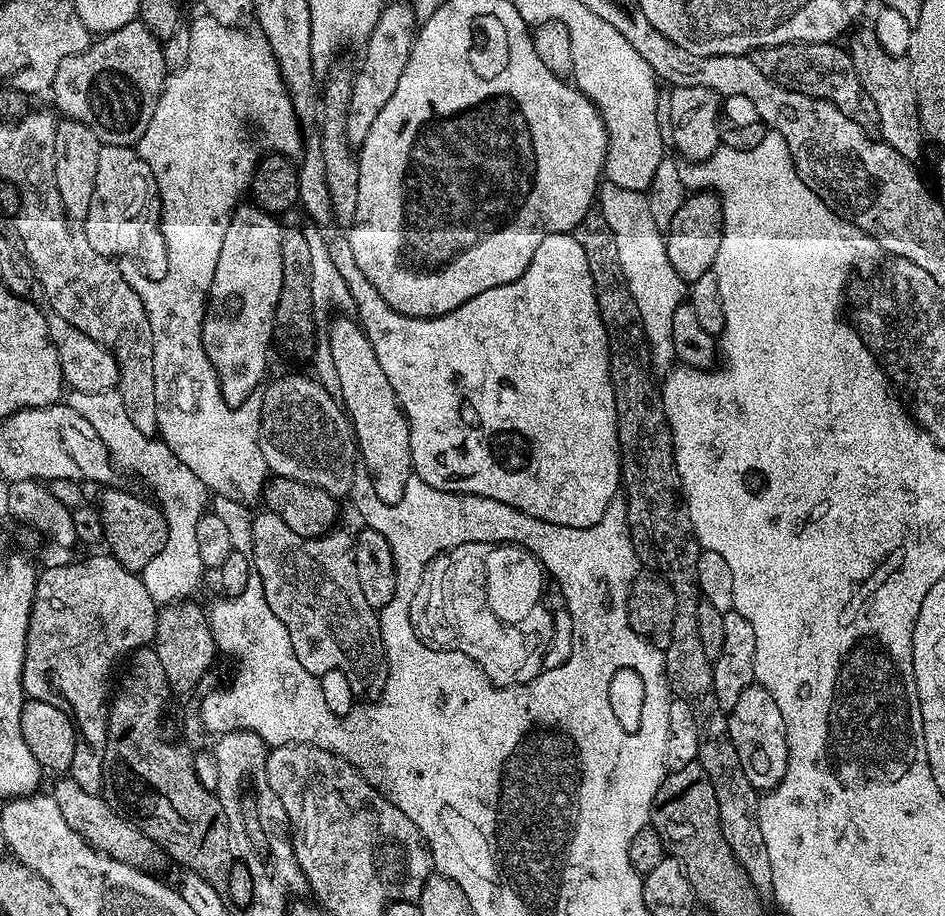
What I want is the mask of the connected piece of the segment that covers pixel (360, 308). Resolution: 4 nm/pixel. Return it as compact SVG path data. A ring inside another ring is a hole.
M572 232L548 233L542 238L542 242L538 242L538 250L534 250L534 258L530 258L530 266L526 266L524 273L514 282L506 282L506 286L494 286L494 290L482 290L482 294L470 298L470 302L462 302L462 306L441 316L426 318L395 312L384 301L382 294L374 290L374 282L370 282L370 278L362 274L358 262L354 262L354 250L350 250L347 235L332 234L327 237L331 261L337 266L343 281L349 287L358 323L370 338L374 346L374 354L386 378L390 378L390 386L394 386L394 394L404 410L404 417L408 419L415 479L443 492L480 496L486 502L514 506L522 510L522 514L530 514L530 518L556 524L559 528L594 526L596 520L602 518L602 514L606 514L606 506L610 506L610 502L617 499L622 488L620 443L616 429L616 399L610 374L608 339L594 294L594 278L590 278L590 265L586 262L586 250L583 243L577 237L575 240L574 237Z

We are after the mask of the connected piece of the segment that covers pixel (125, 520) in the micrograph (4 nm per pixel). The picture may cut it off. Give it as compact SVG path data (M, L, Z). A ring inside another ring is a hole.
M108 486L100 493L100 524L104 527L104 536L108 539L107 551L126 570L140 574L150 562L152 556L157 556L166 546L168 523L163 511L151 499L143 500L132 492L123 492L120 488Z

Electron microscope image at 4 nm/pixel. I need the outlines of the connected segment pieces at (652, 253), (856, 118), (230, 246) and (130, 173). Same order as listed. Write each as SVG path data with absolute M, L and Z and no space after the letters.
M607 179L598 189L598 211L606 218L608 228L614 234L614 242L618 242L618 262L622 262L622 274L626 278L626 286L630 286L630 294L634 294L638 314L642 314L642 326L652 351L653 369L668 368L676 360L671 331L674 312L686 300L686 281L678 278L678 270L670 266L665 233L658 222L654 222L645 193L622 190L622 186L616 186Z
M839 43L830 44L779 44L769 48L760 48L751 53L754 66L766 74L766 78L774 81L779 88L786 88L789 92L801 92L807 96L813 96L819 100L830 102L850 122L854 122L865 132L872 134L877 131L880 119L878 110L866 94L862 82L852 65L851 55L847 51L840 49Z
M252 202L241 203L234 210L230 226L226 226L222 254L218 254L218 270L214 270L214 282L208 291L202 342L218 374L222 396L233 406L244 404L246 398L257 395L268 372L268 351L274 348L285 233L276 220L279 219L273 213L256 207Z
M103 145L98 154L98 174L94 174L94 198L90 198L90 210L82 221L82 231L86 242L90 242L90 246L94 250L98 250L98 254L109 258L123 258L133 255L137 251L135 248L139 246L140 239L142 239L141 244L145 239L144 223L147 222L151 212L153 215L157 204L158 193L154 174L150 170L150 166L146 166L146 162L135 147Z

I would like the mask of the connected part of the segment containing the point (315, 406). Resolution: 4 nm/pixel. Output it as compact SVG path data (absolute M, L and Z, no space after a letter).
M284 376L263 389L264 401L260 411L262 458L266 458L266 466L272 476L285 476L318 490L326 490L326 494L331 496L344 498L349 495L358 465L356 434L341 401L328 392L318 379L308 376Z

